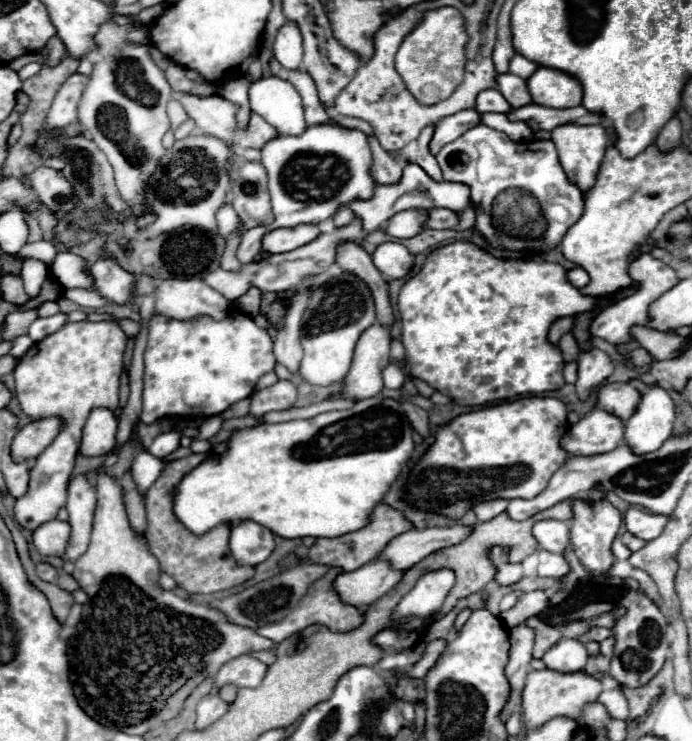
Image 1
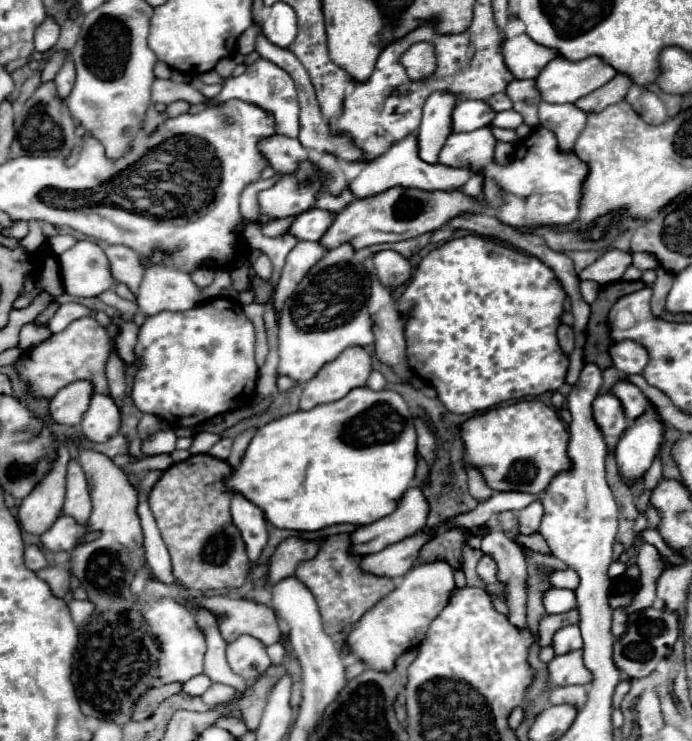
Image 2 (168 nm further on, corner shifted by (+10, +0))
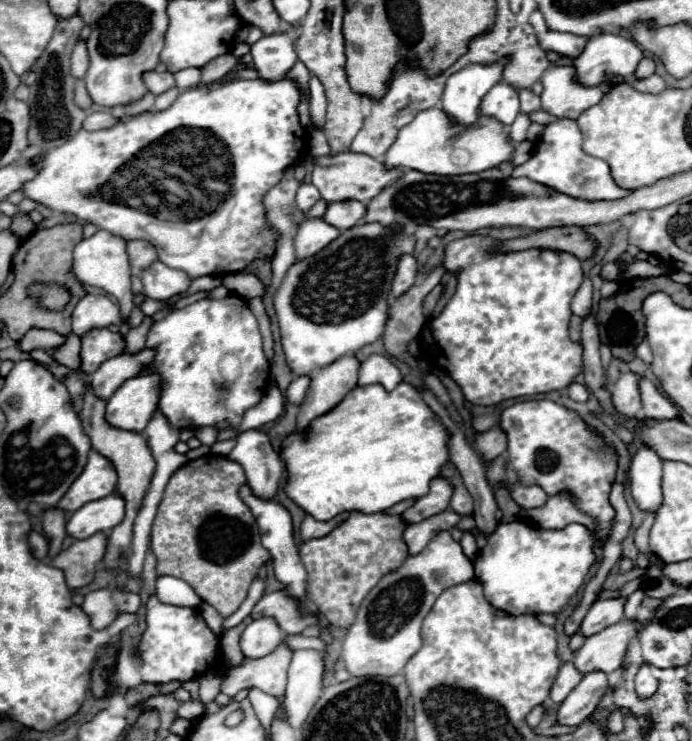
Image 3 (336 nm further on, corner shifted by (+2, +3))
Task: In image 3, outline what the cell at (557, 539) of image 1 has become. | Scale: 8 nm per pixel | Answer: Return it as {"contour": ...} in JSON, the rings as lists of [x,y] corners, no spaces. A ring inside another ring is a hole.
{"contour":[[[520,483],[514,485],[512,489],[512,499],[522,507],[522,509],[536,509],[536,507],[544,507],[544,503],[548,501],[548,495],[542,491],[542,487],[524,487]]]}

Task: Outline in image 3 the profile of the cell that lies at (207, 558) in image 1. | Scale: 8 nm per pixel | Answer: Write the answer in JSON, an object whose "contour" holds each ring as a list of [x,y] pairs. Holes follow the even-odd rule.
{"contour":[[[208,453],[188,461],[170,477],[152,523],[152,551],[158,561],[158,575],[184,579],[198,593],[198,597],[216,607],[222,617],[230,617],[242,605],[252,579],[258,575],[258,569],[270,559],[270,553],[260,545],[256,519],[248,505],[240,499],[240,487],[244,483],[244,469],[228,457]]]}

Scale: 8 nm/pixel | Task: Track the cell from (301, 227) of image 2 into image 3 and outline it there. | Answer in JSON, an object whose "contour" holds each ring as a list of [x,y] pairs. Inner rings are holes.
{"contour":[[[338,201],[338,203],[328,205],[322,219],[328,225],[344,231],[348,227],[354,227],[364,217],[364,211],[366,211],[366,207],[360,201]]]}

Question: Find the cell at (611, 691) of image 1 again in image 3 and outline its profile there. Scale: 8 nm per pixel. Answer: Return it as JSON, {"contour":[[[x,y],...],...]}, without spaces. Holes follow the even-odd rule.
{"contour":[[[642,665],[640,671],[636,673],[636,693],[642,697],[648,697],[656,691],[658,681],[650,673],[650,665]]]}

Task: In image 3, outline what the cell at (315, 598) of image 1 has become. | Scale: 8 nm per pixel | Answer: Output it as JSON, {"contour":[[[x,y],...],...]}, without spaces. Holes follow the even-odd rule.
{"contour":[[[354,511],[342,525],[322,539],[310,539],[300,545],[300,559],[308,571],[308,599],[328,619],[334,629],[348,629],[362,599],[388,573],[396,571],[408,557],[402,541],[406,525],[400,515],[364,515]]]}

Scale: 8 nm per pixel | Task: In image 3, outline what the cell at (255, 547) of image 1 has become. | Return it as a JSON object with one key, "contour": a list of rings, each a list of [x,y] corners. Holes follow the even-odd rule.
{"contour":[[[242,431],[236,437],[236,447],[228,459],[242,465],[252,495],[264,501],[274,501],[278,483],[282,479],[280,455],[270,445],[262,431]]]}

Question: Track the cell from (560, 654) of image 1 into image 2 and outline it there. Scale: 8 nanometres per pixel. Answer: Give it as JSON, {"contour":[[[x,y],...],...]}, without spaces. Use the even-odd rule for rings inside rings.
{"contour":[[[572,624],[572,626],[566,626],[566,628],[558,630],[556,636],[554,636],[554,644],[552,646],[554,646],[556,654],[566,654],[568,650],[582,648],[582,636],[580,636],[578,624]]]}

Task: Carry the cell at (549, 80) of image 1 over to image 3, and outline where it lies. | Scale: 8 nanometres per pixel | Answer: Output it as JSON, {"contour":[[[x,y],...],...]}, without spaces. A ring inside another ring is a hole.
{"contour":[[[602,33],[592,37],[584,51],[572,61],[576,67],[576,81],[584,83],[586,87],[596,87],[602,83],[608,83],[614,77],[622,77],[624,81],[630,79],[630,75],[634,73],[636,65],[642,59],[642,51],[636,47],[636,43],[624,35],[618,33]]]}

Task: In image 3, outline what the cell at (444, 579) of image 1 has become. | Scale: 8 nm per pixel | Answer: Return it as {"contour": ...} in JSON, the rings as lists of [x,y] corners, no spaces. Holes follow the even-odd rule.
{"contour":[[[448,531],[432,539],[420,555],[408,555],[402,567],[388,573],[368,593],[358,609],[354,625],[342,641],[342,661],[352,675],[384,675],[402,673],[408,659],[422,647],[422,621],[430,613],[438,595],[458,583],[474,579],[474,567],[464,557],[458,541]]]}

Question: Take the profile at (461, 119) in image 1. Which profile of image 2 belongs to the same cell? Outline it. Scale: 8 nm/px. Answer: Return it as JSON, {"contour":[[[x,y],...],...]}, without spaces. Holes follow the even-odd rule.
{"contour":[[[462,100],[452,114],[454,132],[470,132],[490,126],[496,112],[484,100]]]}

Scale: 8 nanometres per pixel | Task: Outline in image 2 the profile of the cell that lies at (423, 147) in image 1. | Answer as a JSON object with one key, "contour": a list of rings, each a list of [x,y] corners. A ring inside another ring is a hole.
{"contour":[[[436,90],[428,96],[418,128],[420,158],[424,158],[424,162],[438,162],[444,142],[452,134],[452,112],[460,100],[462,96],[450,90]]]}

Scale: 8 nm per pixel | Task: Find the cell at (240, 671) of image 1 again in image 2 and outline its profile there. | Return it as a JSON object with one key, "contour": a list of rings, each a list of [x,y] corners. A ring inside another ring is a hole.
{"contour":[[[240,636],[228,644],[228,664],[242,678],[258,678],[270,668],[270,658],[266,654],[266,646],[254,636]]]}

